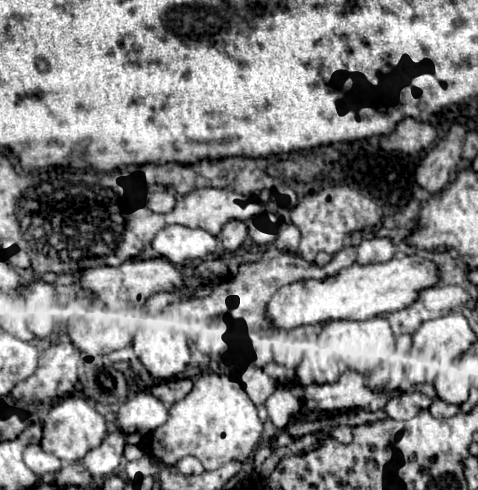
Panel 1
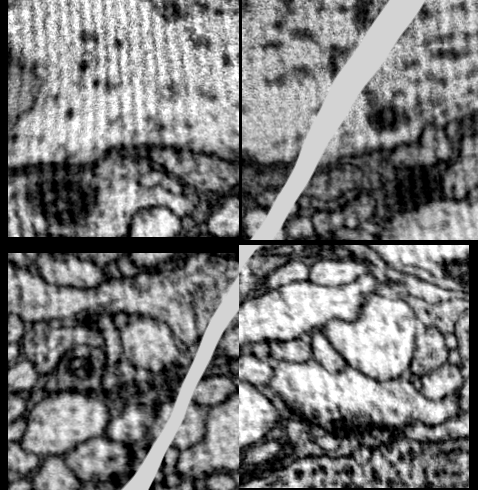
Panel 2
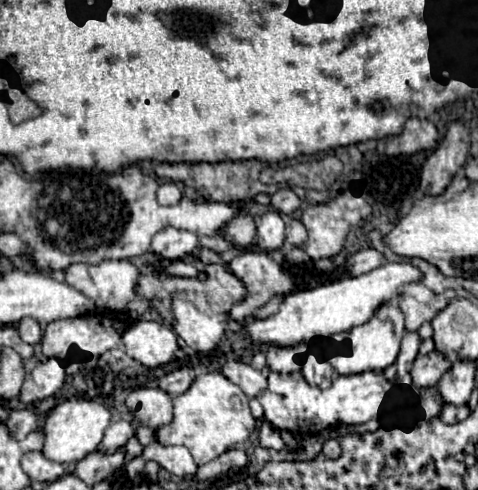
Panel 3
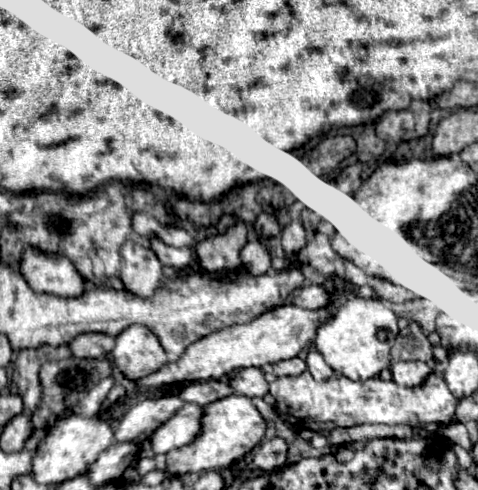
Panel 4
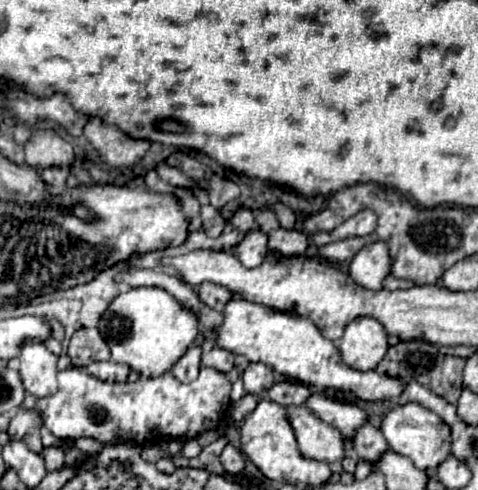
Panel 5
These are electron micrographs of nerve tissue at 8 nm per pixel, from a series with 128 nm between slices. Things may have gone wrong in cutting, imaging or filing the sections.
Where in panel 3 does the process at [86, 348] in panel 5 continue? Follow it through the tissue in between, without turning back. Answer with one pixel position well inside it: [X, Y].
[410, 349]

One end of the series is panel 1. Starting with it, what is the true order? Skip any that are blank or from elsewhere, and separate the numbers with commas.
1, 3, 2, 4, 5

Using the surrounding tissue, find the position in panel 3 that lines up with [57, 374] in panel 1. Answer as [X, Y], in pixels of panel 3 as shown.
[53, 379]

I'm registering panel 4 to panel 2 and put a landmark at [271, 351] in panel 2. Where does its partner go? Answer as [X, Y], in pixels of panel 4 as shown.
[269, 370]

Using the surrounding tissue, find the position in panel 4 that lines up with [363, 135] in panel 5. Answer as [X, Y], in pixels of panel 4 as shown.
[143, 135]

